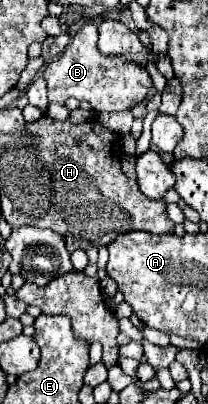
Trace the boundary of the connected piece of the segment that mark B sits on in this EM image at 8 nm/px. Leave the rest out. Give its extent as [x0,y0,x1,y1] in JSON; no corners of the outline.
[44,22,152,112]

